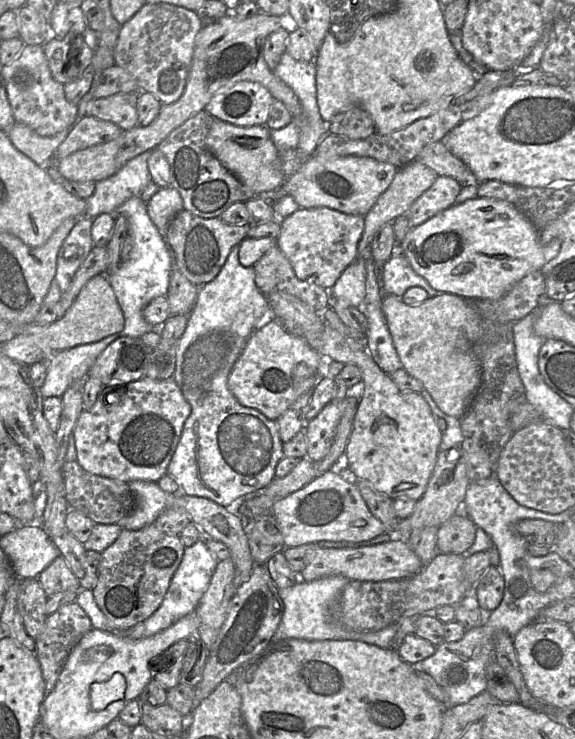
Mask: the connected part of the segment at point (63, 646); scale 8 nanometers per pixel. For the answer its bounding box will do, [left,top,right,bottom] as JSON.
[34,601,93,694]

